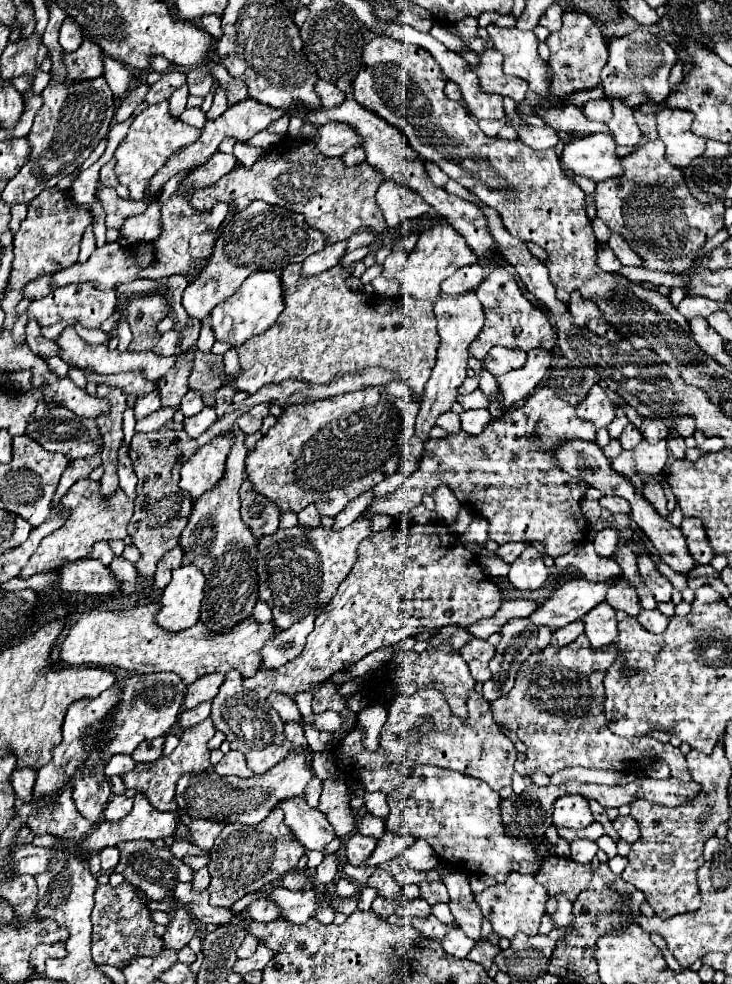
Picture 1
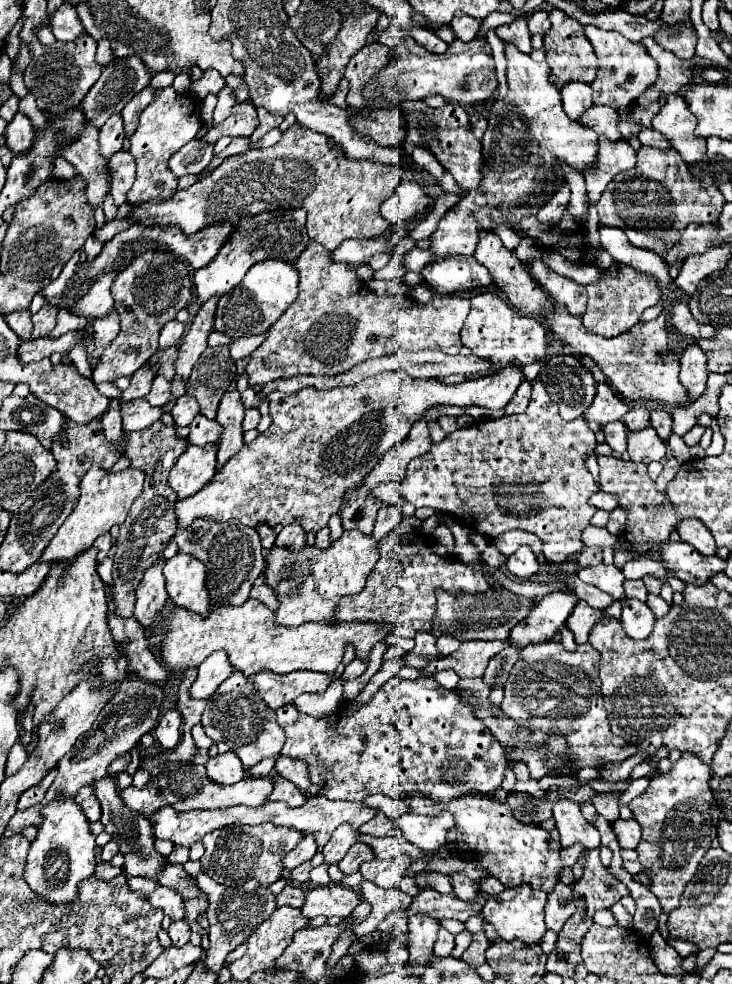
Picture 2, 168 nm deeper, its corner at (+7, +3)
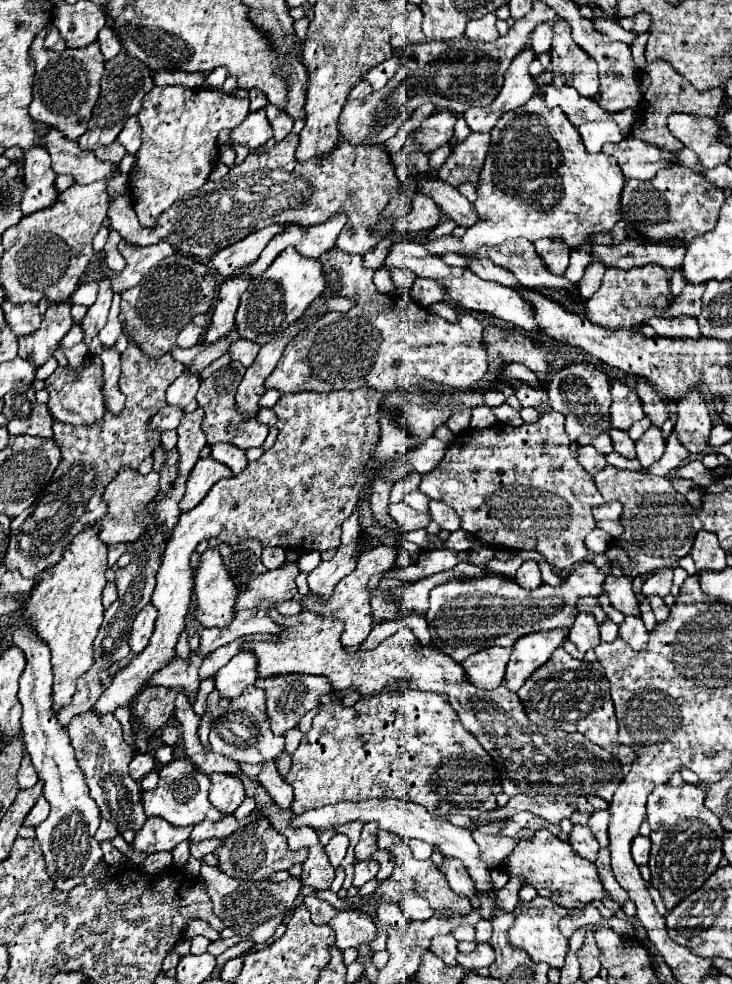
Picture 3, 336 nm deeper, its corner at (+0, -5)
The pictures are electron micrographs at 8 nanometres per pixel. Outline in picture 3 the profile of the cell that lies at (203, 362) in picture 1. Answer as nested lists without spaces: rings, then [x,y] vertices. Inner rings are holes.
[[[232,362],[228,368],[222,368],[216,374],[212,374],[208,380],[204,380],[200,390],[198,390],[198,402],[206,412],[202,428],[208,436],[210,446],[216,444],[216,442],[230,442],[230,444],[234,444],[242,450],[248,450],[248,448],[254,448],[254,446],[262,446],[262,442],[268,436],[266,424],[260,424],[258,420],[246,420],[244,414],[240,414],[236,404],[234,404],[236,388],[238,388],[242,376],[244,376],[244,366],[240,362]]]

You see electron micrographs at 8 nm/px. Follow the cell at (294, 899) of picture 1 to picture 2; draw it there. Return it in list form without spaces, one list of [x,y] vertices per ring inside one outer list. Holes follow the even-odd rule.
[[[319,886],[305,892],[305,904],[301,914],[309,920],[315,916],[349,916],[359,904],[359,894],[343,886]]]

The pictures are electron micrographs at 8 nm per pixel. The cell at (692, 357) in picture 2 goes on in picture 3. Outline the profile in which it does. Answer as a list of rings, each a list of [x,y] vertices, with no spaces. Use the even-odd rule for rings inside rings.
[[[690,390],[682,402],[678,402],[678,420],[676,434],[682,446],[692,454],[702,454],[708,448],[712,418],[708,412],[708,404],[702,400],[698,390]]]

